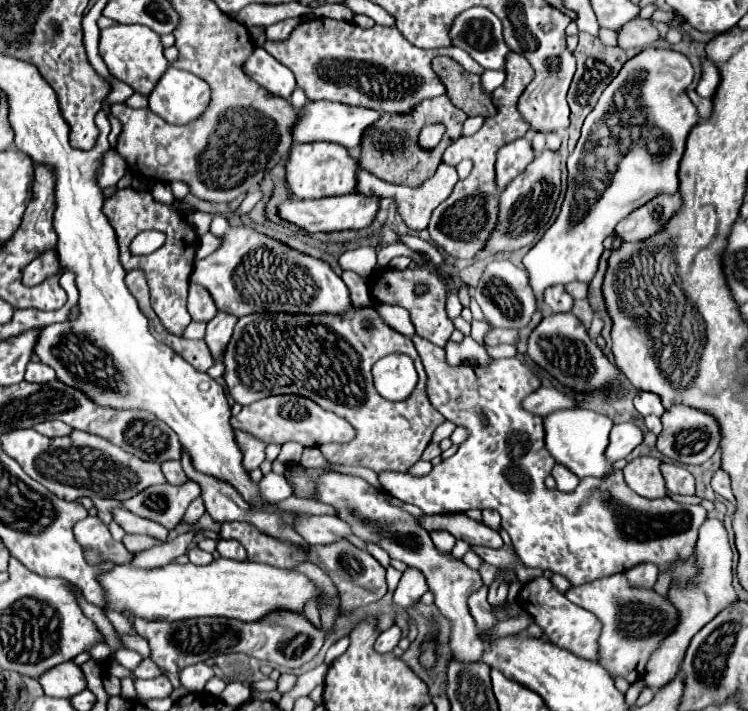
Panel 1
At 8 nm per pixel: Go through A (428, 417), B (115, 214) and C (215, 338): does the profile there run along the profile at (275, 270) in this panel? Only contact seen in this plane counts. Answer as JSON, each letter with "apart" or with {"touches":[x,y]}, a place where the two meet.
{"A":{"touches":[296,311]},"B":{"touches":[192,269]},"C":{"touches":[229,312]}}

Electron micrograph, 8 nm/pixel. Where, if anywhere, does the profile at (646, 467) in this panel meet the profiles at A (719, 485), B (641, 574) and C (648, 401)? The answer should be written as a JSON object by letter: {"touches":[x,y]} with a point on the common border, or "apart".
{"A":"apart","B":"apart","C":"apart"}

